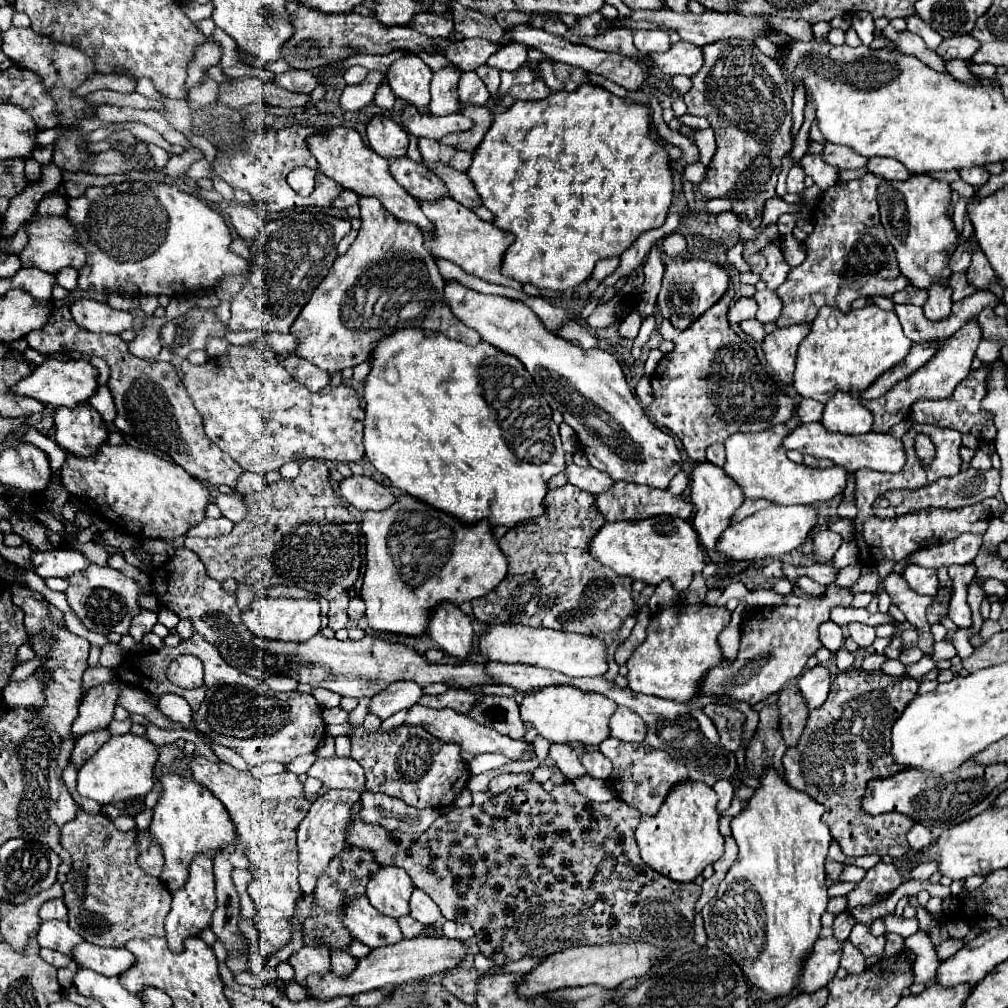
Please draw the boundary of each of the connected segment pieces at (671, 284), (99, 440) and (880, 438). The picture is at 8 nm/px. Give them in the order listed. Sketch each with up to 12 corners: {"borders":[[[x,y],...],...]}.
{"borders":[[[674,260],[658,312],[686,330],[728,292],[728,274],[704,260]],[[90,404],[58,408],[54,438],[80,458],[96,454],[108,438]],[[820,422],[798,426],[784,448],[850,472],[900,472],[900,438],[848,436]]]}

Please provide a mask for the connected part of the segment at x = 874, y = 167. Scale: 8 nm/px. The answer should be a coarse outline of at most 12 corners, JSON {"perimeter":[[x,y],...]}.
{"perimeter":[[870,158],[868,170],[886,180],[912,176],[894,158]]}

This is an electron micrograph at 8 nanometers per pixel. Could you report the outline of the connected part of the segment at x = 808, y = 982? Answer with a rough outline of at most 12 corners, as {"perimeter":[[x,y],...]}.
{"perimeter":[[816,940],[798,982],[802,992],[824,988],[840,968],[842,944]]}

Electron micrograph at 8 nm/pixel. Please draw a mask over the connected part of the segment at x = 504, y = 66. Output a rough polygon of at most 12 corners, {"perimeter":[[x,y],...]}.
{"perimeter":[[502,46],[486,64],[514,72],[526,64],[526,46]]}

